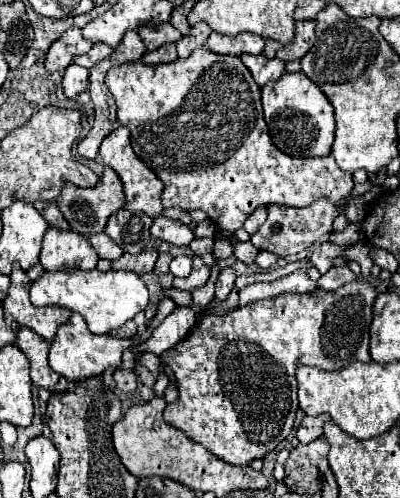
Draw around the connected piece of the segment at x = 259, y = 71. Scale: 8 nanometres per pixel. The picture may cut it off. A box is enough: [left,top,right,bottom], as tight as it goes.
[239,53,285,87]

